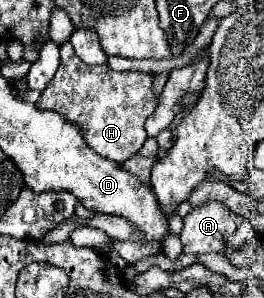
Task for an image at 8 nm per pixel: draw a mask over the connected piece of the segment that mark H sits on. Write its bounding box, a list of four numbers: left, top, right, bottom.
[36,41,156,163]

